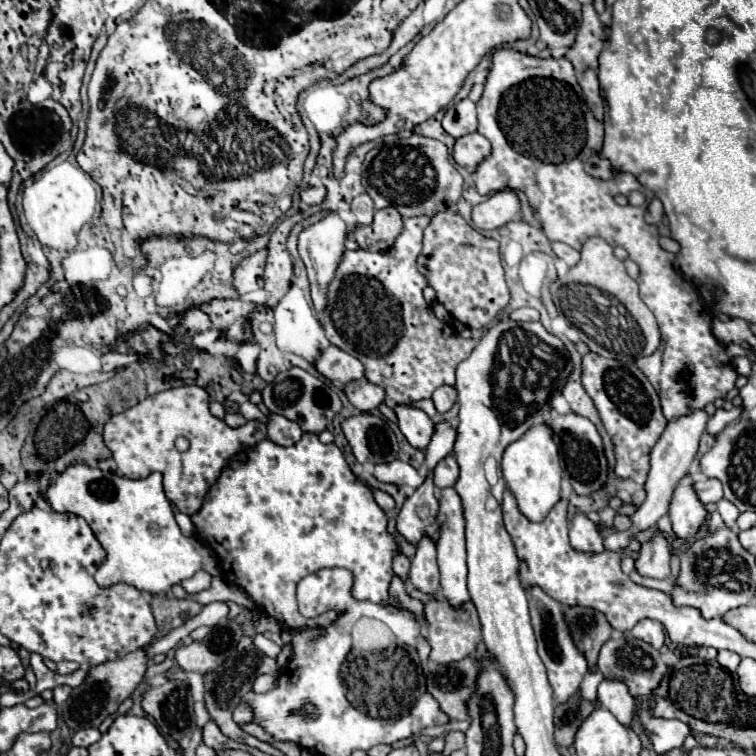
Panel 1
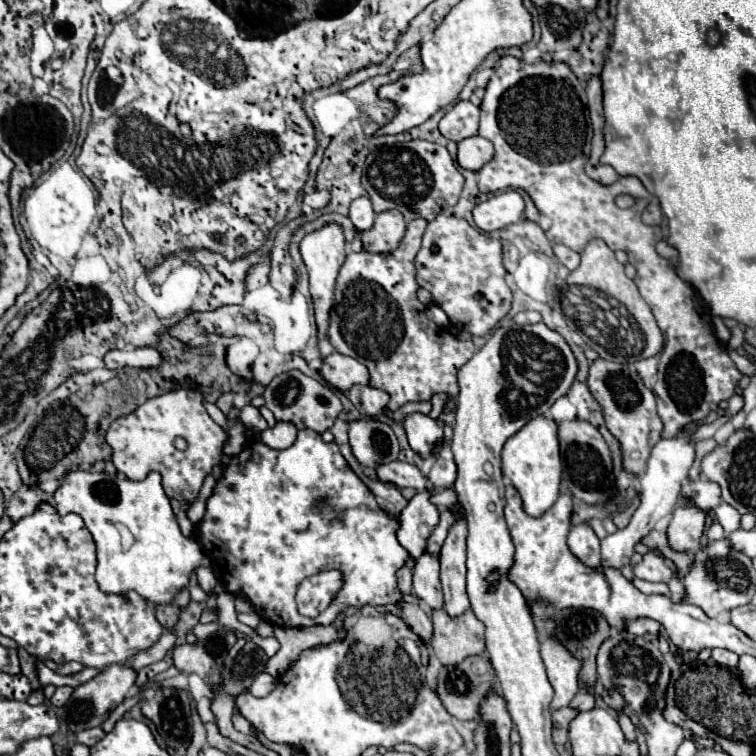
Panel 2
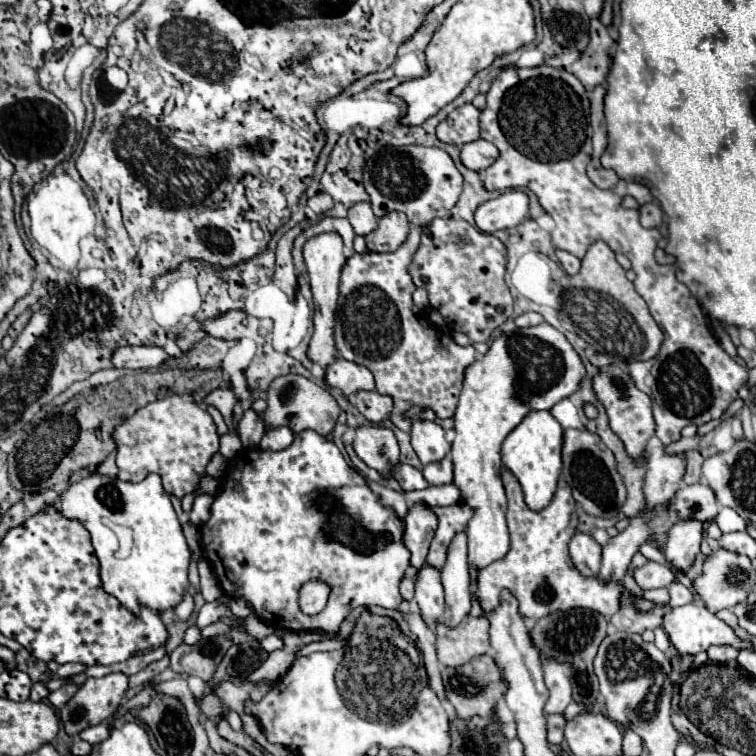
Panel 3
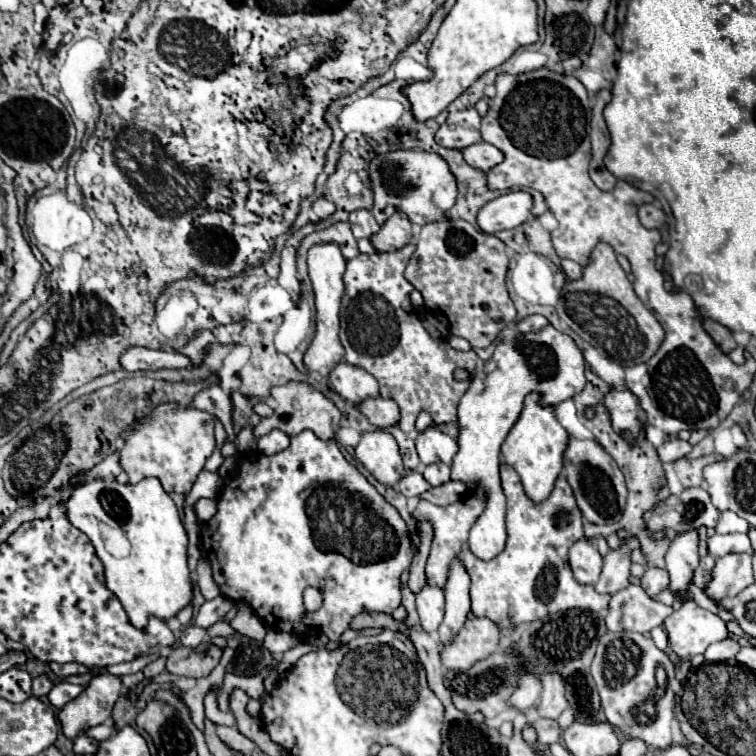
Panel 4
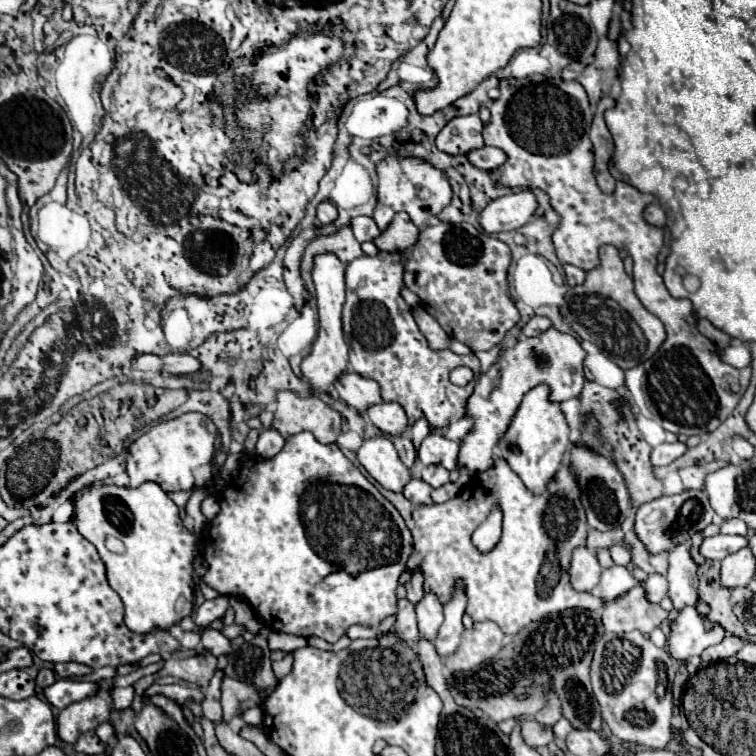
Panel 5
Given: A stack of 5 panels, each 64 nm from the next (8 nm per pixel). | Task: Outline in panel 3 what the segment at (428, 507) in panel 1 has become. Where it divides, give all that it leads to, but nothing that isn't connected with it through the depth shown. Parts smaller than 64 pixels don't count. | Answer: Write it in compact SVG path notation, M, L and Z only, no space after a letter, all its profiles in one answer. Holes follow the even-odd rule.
M418 502L414 508L410 508L404 524L404 544L412 552L412 566L416 570L422 570L436 530L436 516L428 512L428 506L424 502Z

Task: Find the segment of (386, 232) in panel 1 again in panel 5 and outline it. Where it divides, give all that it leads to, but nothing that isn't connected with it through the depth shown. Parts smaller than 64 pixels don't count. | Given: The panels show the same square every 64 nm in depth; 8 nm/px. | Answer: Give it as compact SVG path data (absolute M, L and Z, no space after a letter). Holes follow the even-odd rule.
M398 212L392 220L392 224L374 240L378 250L384 252L404 252L412 248L418 242L420 228L412 224L406 212Z

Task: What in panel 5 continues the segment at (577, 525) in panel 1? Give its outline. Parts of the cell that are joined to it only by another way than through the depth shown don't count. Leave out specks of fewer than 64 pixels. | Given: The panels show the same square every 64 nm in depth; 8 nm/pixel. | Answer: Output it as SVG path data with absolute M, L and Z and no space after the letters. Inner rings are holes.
M576 548L570 564L570 584L578 592L590 592L600 580L600 564L592 550Z

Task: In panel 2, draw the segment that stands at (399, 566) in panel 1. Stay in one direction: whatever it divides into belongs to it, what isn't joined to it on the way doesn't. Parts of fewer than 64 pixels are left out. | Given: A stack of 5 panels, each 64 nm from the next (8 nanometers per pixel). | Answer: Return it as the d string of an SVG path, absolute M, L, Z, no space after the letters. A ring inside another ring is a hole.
M400 568L400 572L398 572L398 588L400 588L402 594L412 592L412 572L408 568Z

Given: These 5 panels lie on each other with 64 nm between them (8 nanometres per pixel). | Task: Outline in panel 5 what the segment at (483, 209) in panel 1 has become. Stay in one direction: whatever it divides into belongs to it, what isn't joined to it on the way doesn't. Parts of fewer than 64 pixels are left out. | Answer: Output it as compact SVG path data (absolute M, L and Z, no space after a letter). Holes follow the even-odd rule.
M520 190L516 194L502 196L500 200L492 200L488 208L480 214L480 226L488 234L518 230L528 224L538 208L538 200L530 190Z

